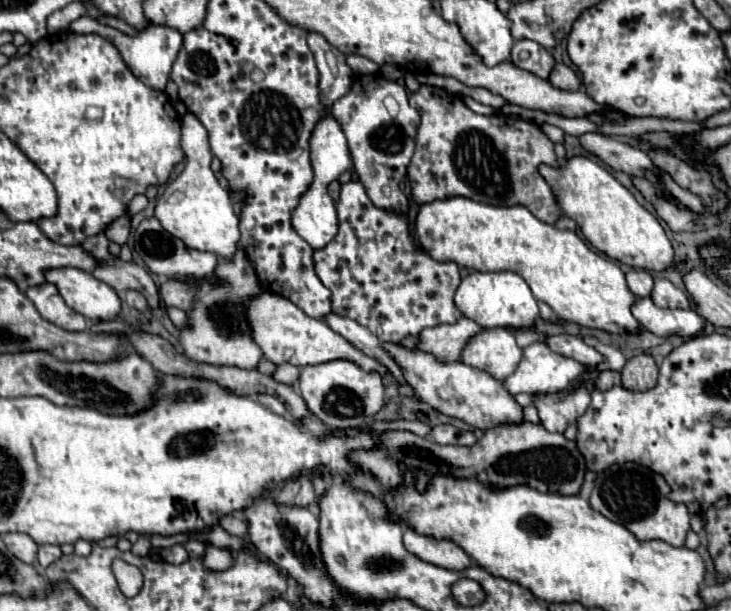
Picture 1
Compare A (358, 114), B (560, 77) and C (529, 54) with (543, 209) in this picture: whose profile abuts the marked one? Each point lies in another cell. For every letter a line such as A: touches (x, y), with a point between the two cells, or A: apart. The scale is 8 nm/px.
A: touches (415, 109)
B: apart
C: apart

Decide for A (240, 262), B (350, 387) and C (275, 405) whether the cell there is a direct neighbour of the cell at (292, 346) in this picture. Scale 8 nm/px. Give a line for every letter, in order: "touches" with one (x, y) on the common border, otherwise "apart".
A: touches (249, 326)
B: touches (346, 359)
C: apart

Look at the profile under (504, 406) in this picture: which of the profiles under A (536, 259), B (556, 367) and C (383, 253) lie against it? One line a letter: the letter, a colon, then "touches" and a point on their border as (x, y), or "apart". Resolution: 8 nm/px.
A: apart
B: touches (506, 389)
C: touches (391, 342)

